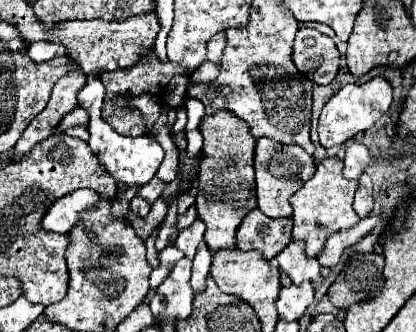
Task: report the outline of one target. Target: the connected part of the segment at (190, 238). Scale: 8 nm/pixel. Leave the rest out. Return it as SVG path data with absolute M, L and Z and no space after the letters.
M197 219L191 227L183 229L177 239L175 239L175 247L181 249L189 259L195 257L195 251L199 247L199 243L203 241L203 233L205 233L205 225L201 219Z

